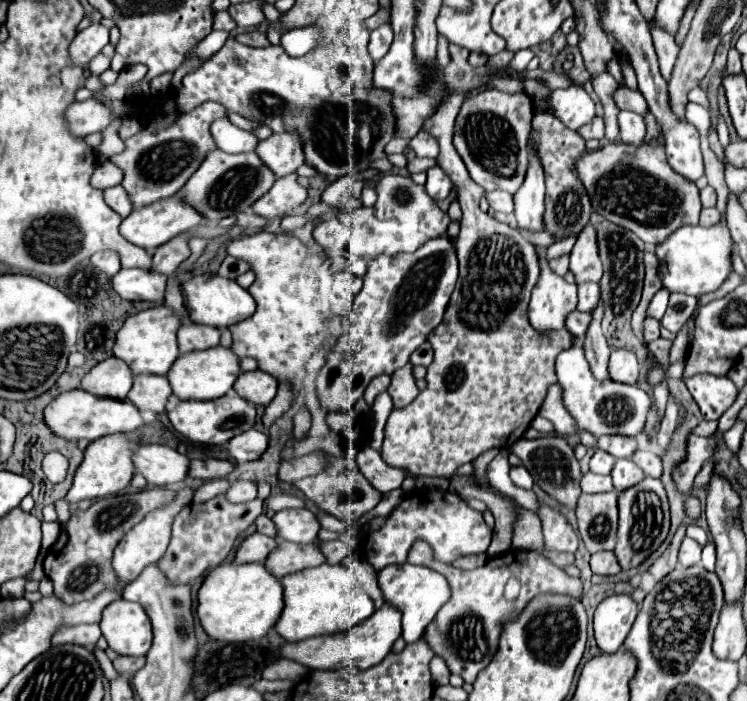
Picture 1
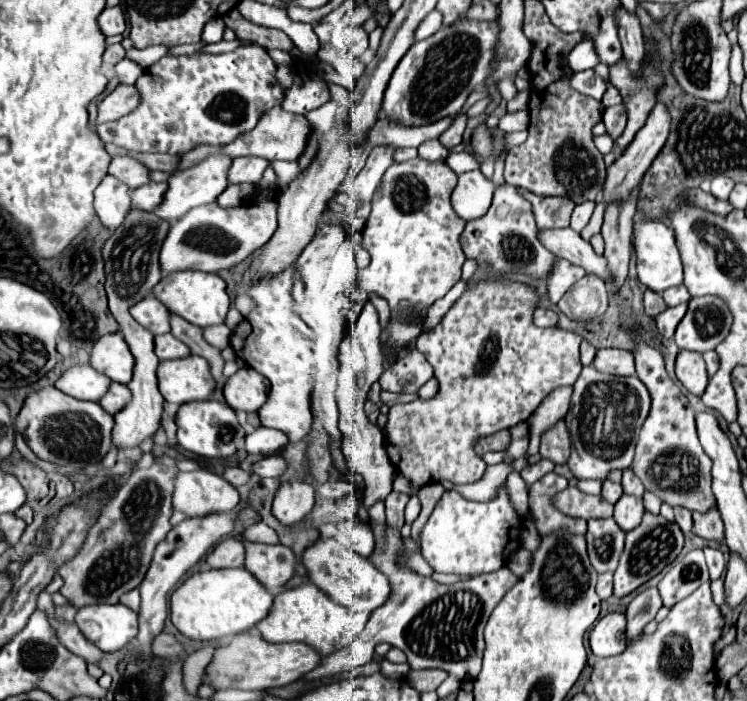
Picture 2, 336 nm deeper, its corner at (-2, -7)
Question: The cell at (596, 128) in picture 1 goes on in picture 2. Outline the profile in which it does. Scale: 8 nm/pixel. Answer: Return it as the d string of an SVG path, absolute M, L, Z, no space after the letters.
M622 105L606 107L604 115L602 115L602 121L606 125L606 133L616 141L626 127L626 109Z

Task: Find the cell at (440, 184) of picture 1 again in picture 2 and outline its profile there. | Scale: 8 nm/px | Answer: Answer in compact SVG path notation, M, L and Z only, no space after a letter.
M478 169L458 175L458 183L452 191L452 209L466 221L482 217L494 193L494 185Z

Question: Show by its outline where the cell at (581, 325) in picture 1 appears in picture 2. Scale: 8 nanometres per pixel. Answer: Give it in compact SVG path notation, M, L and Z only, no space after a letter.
M538 307L534 313L534 323L538 327L556 327L558 325L558 313L548 307Z

